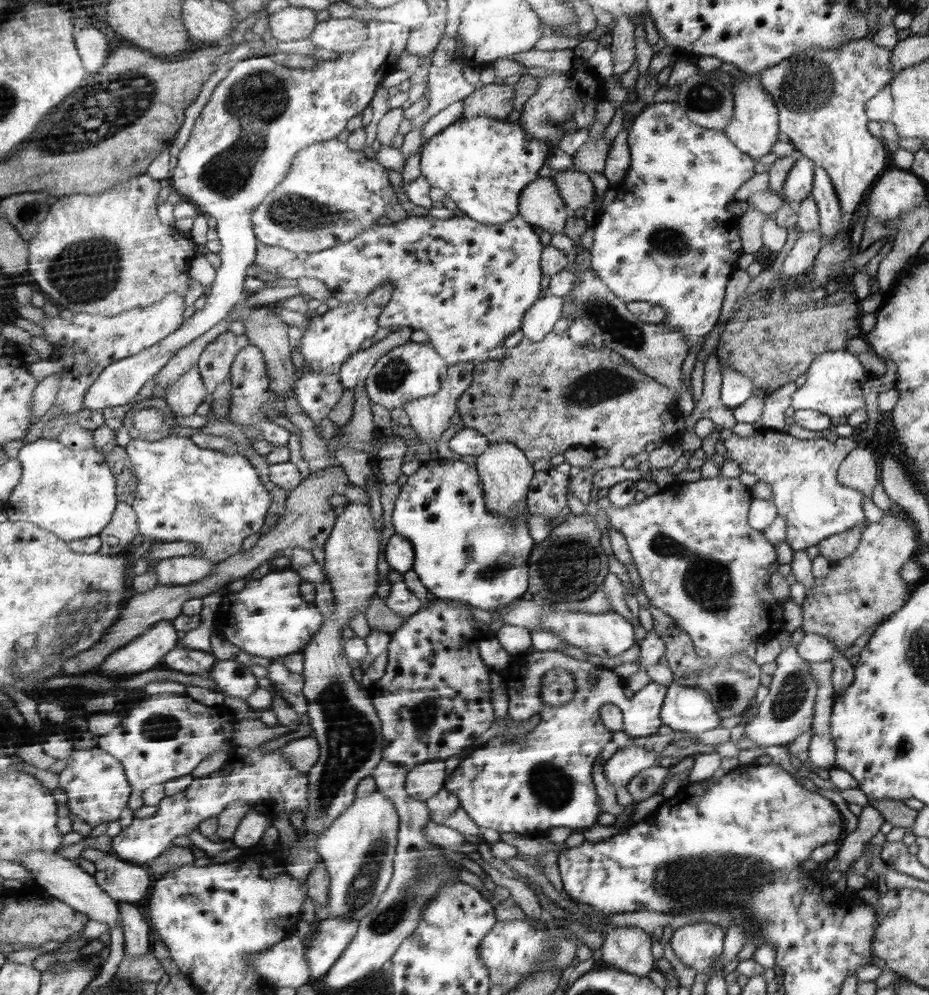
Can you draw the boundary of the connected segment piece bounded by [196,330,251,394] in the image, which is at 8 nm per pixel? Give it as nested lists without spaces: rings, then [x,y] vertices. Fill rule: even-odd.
[[[228,330],[206,345],[196,367],[204,383],[204,388],[210,394],[222,382],[228,380],[236,355],[250,343],[250,339],[246,335],[236,335]]]

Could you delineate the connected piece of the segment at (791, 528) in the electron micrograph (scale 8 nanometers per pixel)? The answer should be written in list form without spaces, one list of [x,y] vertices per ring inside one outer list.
[[[762,428],[749,437],[733,434],[723,441],[726,448],[725,458],[736,460],[742,472],[756,474],[758,481],[762,480],[772,488],[771,499],[777,506],[780,516],[786,518],[787,533],[784,544],[790,545],[794,552],[806,550],[809,546],[817,546],[822,540],[840,532],[849,531],[859,524],[867,522],[864,510],[864,493],[862,491],[842,486],[837,481],[837,472],[841,462],[860,447],[869,446],[866,442],[859,442],[851,437],[839,436],[837,442],[830,442],[826,438],[800,440],[786,431],[773,431]]]

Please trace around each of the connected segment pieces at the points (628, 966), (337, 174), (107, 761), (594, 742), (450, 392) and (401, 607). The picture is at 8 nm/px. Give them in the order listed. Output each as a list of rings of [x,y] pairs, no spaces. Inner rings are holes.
[[[615,927],[610,933],[604,934],[604,942],[597,956],[610,967],[648,977],[651,970],[657,969],[651,944],[652,936],[640,928]]]
[[[332,139],[303,148],[293,160],[289,176],[266,197],[252,217],[257,241],[265,246],[281,247],[298,254],[323,252],[356,239],[362,232],[379,226],[378,218],[386,217],[386,208],[396,205],[398,192],[388,180],[388,170],[376,159],[367,158],[363,151],[351,149],[344,142]]]
[[[97,745],[90,750],[76,750],[73,747],[65,761],[66,768],[59,774],[59,794],[66,799],[70,812],[82,818],[92,828],[102,822],[118,820],[128,804],[128,796],[132,790],[121,761]]]
[[[534,627],[531,630],[531,644],[534,650],[524,655],[524,666],[520,666],[524,674],[518,674],[516,678],[506,678],[506,686],[509,697],[508,717],[518,724],[536,720],[536,728],[525,732],[515,743],[510,739],[493,738],[474,749],[446,777],[445,788],[458,798],[470,818],[483,830],[492,828],[499,833],[521,835],[543,834],[550,828],[558,827],[584,831],[596,824],[596,816],[600,814],[600,799],[596,796],[592,782],[592,764],[613,737],[613,732],[603,724],[603,711],[613,705],[622,717],[622,732],[630,738],[651,736],[658,733],[664,724],[661,721],[661,708],[666,699],[667,687],[651,682],[646,688],[638,690],[632,698],[628,698],[624,695],[621,678],[612,669],[594,666],[588,661],[565,655],[562,647],[566,645],[566,641],[546,627]],[[550,670],[568,670],[574,678],[574,698],[564,706],[548,706],[540,697],[542,678]]]
[[[470,361],[449,366],[448,372],[446,372],[446,380],[440,391],[432,396],[424,396],[421,399],[411,400],[409,403],[403,404],[403,409],[410,418],[412,428],[417,431],[417,436],[421,442],[425,445],[428,444],[431,449],[436,449],[442,432],[451,426],[450,418],[458,411],[458,399],[466,392],[473,380],[474,367],[475,364]]]
[[[389,570],[388,576],[390,591],[386,596],[386,606],[394,610],[398,616],[408,618],[410,615],[417,613],[424,603],[424,600],[418,598],[405,583],[403,573]]]

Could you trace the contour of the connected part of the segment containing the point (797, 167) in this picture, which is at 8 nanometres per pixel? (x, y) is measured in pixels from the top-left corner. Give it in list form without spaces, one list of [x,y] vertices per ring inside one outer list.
[[[801,156],[794,162],[786,181],[783,197],[788,203],[800,204],[812,196],[813,181],[816,179],[816,165],[813,160]]]

